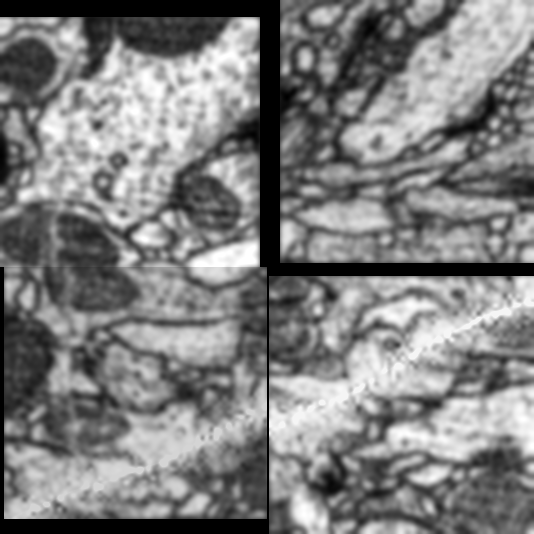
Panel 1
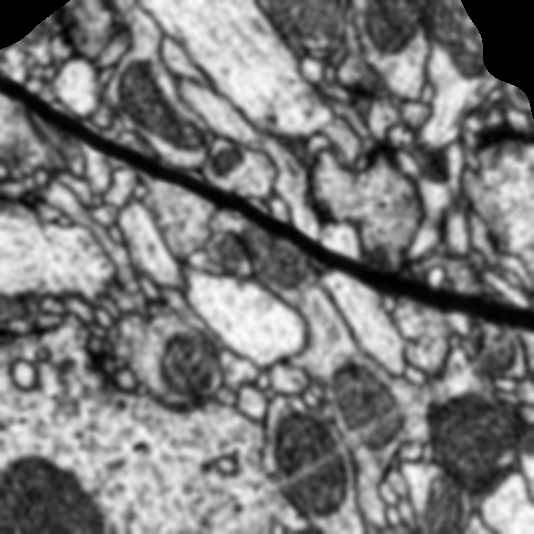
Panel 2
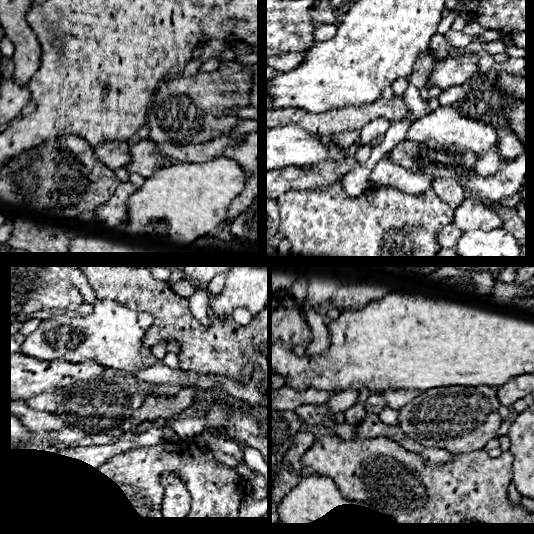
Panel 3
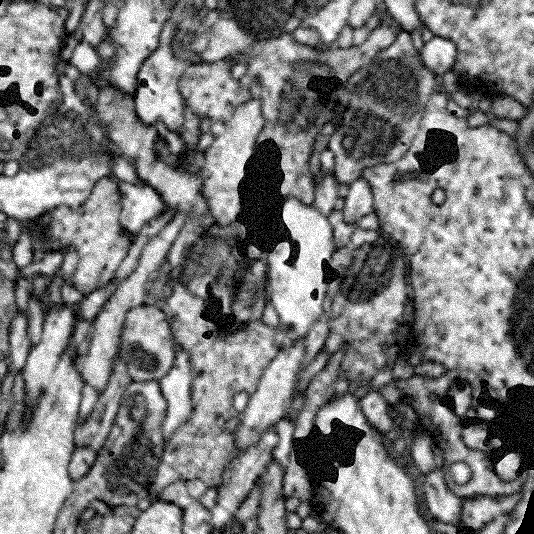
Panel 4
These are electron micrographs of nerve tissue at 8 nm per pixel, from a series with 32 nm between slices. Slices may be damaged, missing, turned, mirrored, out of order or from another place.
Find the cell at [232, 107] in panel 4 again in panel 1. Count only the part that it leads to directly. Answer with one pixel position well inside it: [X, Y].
[134, 381]

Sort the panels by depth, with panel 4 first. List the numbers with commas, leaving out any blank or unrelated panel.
4, 1, 2, 3

